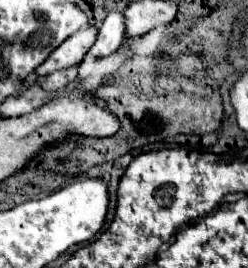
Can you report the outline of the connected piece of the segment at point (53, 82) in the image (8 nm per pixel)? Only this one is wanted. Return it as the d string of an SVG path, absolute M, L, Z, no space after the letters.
M72 66L72 68L66 68L66 70L58 70L58 72L52 72L50 76L46 78L40 78L40 86L46 90L46 92L56 92L60 88L64 88L66 84L74 82L78 76L78 66Z

